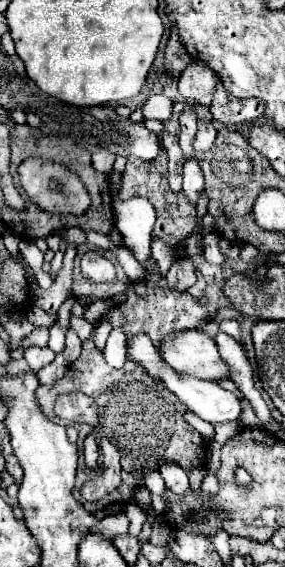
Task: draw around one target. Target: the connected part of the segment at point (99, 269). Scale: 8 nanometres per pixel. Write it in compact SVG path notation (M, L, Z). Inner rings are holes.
M86 252L82 256L82 274L94 284L114 284L116 282L116 268L110 260L106 260L100 252Z

